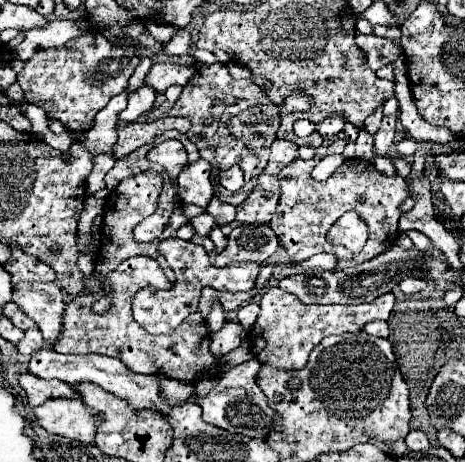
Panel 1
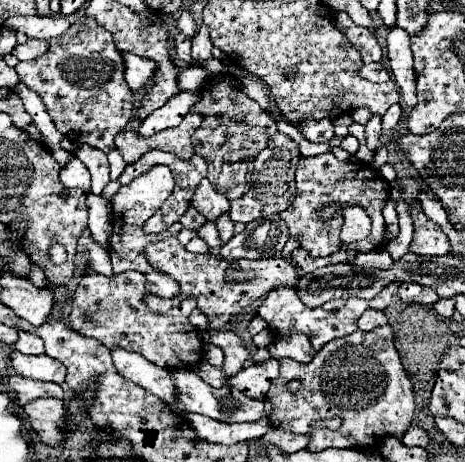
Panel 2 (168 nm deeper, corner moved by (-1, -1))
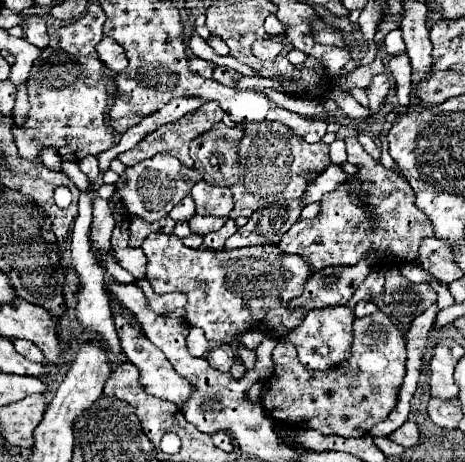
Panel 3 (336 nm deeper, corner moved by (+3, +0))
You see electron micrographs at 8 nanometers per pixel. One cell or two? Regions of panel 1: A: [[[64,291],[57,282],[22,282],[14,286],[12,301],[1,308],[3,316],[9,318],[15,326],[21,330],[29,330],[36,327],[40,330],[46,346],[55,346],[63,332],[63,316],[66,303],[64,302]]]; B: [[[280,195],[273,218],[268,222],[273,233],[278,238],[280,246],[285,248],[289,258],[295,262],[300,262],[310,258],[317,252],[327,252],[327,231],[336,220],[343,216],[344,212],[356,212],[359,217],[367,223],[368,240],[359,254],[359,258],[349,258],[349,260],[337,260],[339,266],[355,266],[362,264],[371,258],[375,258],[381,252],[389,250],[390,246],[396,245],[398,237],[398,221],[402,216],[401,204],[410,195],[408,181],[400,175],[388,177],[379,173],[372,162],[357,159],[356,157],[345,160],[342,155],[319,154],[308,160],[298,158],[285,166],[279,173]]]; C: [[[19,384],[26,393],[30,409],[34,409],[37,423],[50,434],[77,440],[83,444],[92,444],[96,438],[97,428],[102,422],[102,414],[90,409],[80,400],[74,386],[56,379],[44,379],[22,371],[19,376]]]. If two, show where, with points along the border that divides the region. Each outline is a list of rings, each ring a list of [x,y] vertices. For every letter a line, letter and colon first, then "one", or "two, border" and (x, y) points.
A: two, border (11, 301), (14, 301), (34, 321), (36, 326)
B: two, border (319, 156), (311, 170), (311, 176), (317, 180), (326, 179), (345, 161)
C: two, border (79, 399), (53, 397), (47, 399), (34, 409)

